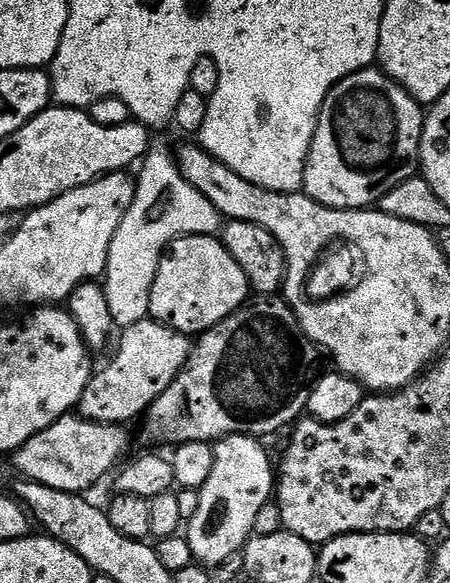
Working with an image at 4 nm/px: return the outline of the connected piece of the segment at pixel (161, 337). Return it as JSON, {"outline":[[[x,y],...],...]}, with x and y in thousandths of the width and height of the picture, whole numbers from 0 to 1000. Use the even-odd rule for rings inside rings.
{"outline":[[[333,544],[276,561],[267,573],[260,609],[200,647],[180,681],[176,710],[198,724],[287,727],[293,717],[311,719],[333,693],[393,650],[429,600],[422,575],[400,573]]]}

